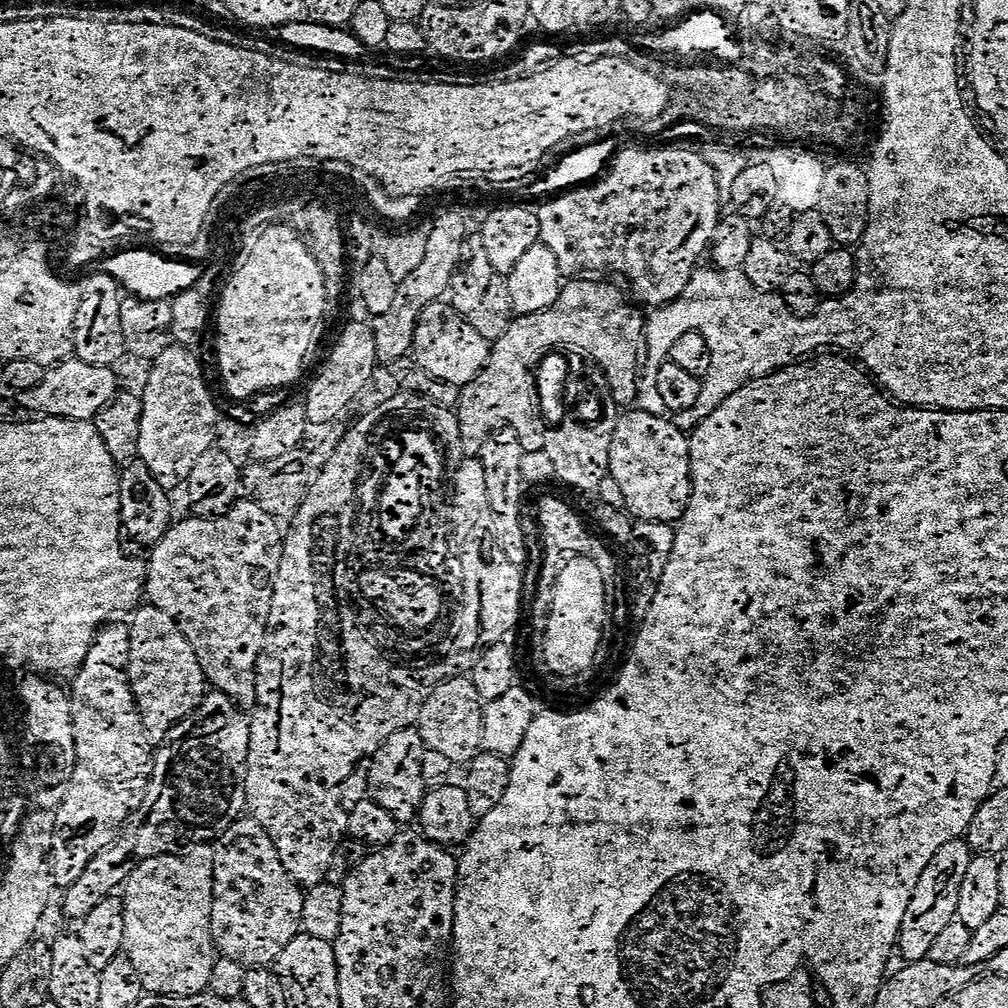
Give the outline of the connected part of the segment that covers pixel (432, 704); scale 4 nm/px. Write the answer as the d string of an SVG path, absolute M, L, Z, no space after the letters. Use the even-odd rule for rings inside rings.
M457 678L454 680L441 680L437 683L436 688L430 694L430 698L422 701L420 706L420 719L418 727L420 737L424 743L425 749L430 752L437 752L441 761L452 764L461 764L467 766L472 763L472 759L482 751L484 742L484 707L485 701L482 699L481 689L475 688L468 678Z

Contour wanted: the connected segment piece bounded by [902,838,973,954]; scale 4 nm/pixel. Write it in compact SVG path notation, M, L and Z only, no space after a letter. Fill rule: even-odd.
M967 839L952 840L943 847L943 852L935 856L932 864L920 881L919 891L916 891L915 903L910 905L910 914L902 933L902 948L905 952L920 952L928 954L934 940L956 920L958 910L958 890L962 886L962 878L966 878L966 866L970 866L973 853L968 852Z

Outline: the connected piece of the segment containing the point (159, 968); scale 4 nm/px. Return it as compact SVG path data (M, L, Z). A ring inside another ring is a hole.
M211 843L194 844L185 851L168 856L146 859L129 875L122 888L124 904L125 928L124 935L128 938L128 948L122 952L129 958L138 980L141 983L143 993L157 996L199 996L209 991L211 982L211 970L216 964L218 953L212 942L212 887L214 886L214 850Z

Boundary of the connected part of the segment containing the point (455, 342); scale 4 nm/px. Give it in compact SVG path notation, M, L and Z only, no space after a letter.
M437 302L426 306L418 318L418 326L414 330L414 342L411 355L435 380L444 384L463 386L482 371L488 361L490 342L470 326L453 310L451 303Z

